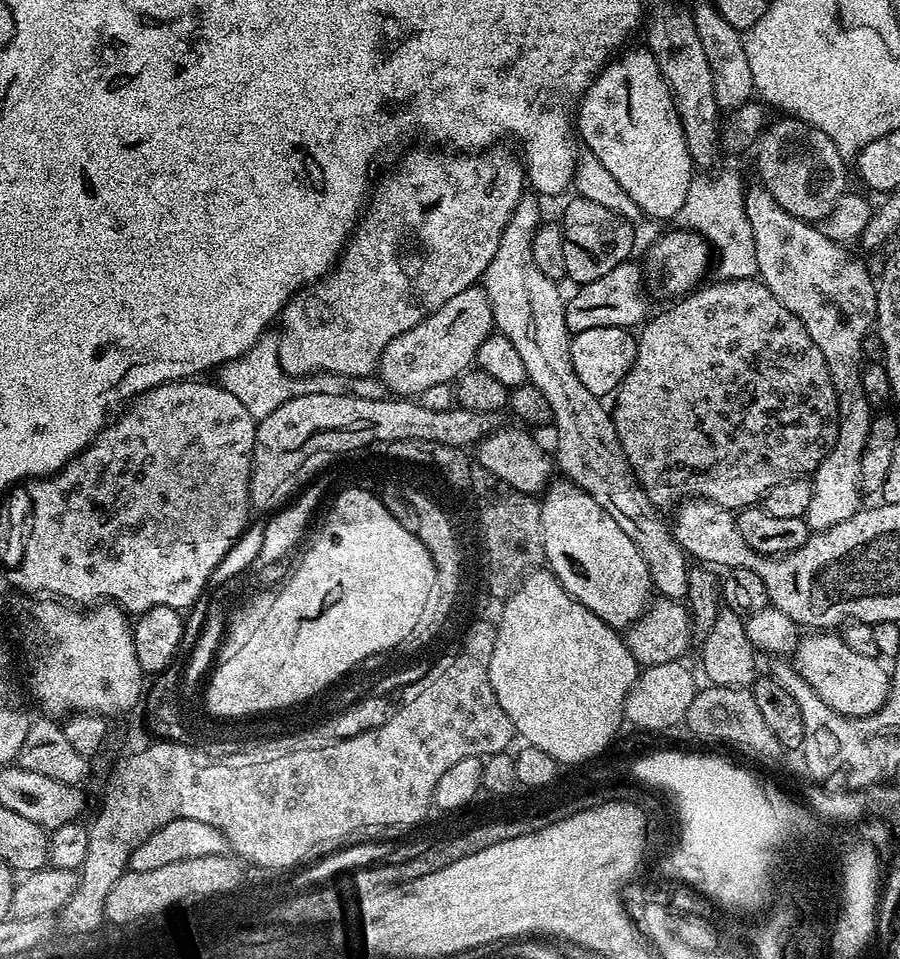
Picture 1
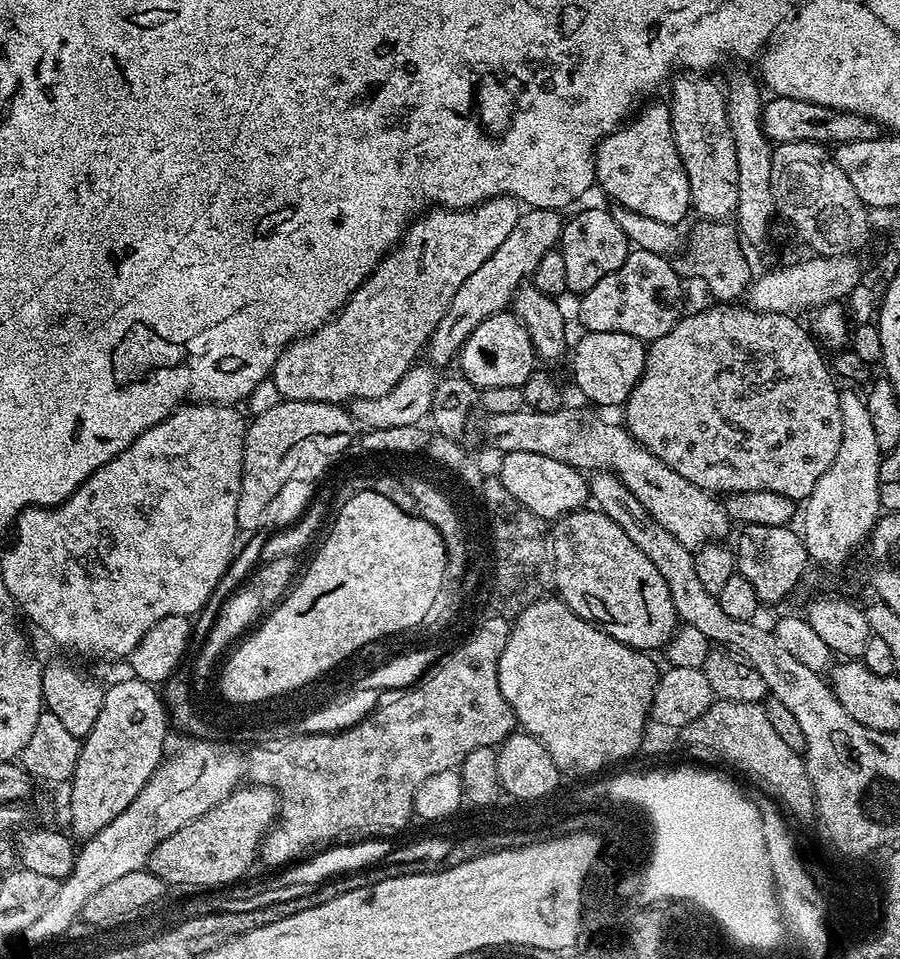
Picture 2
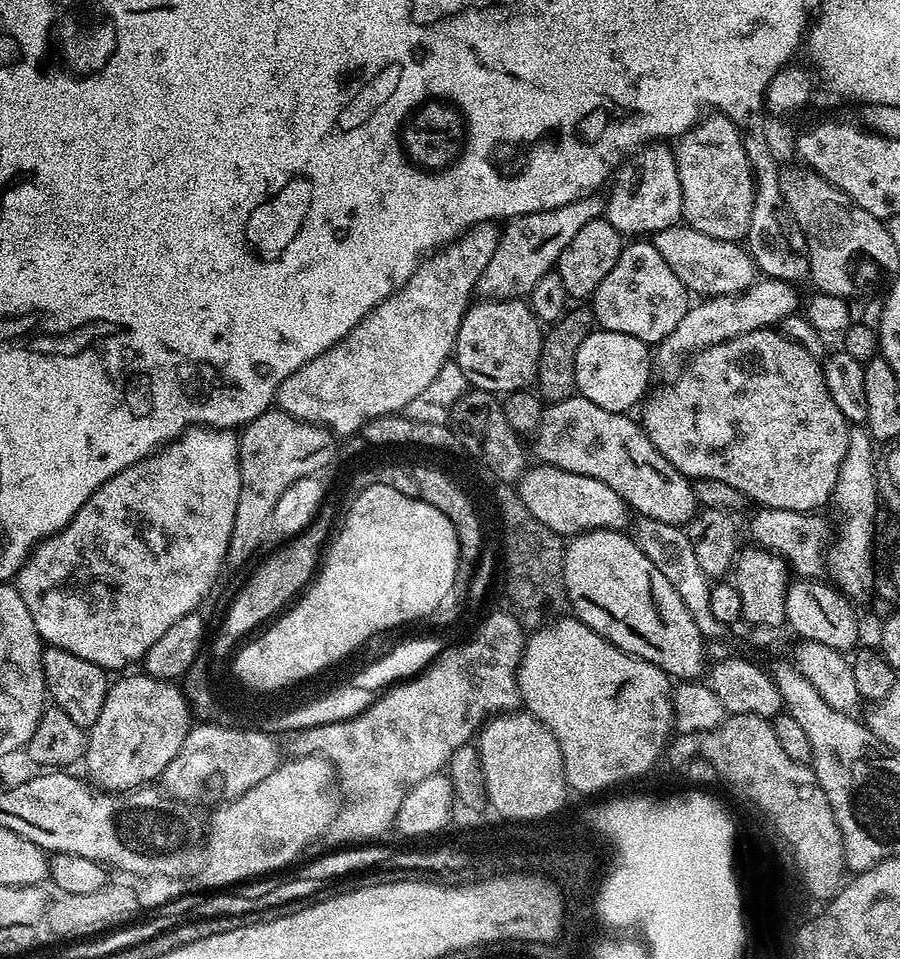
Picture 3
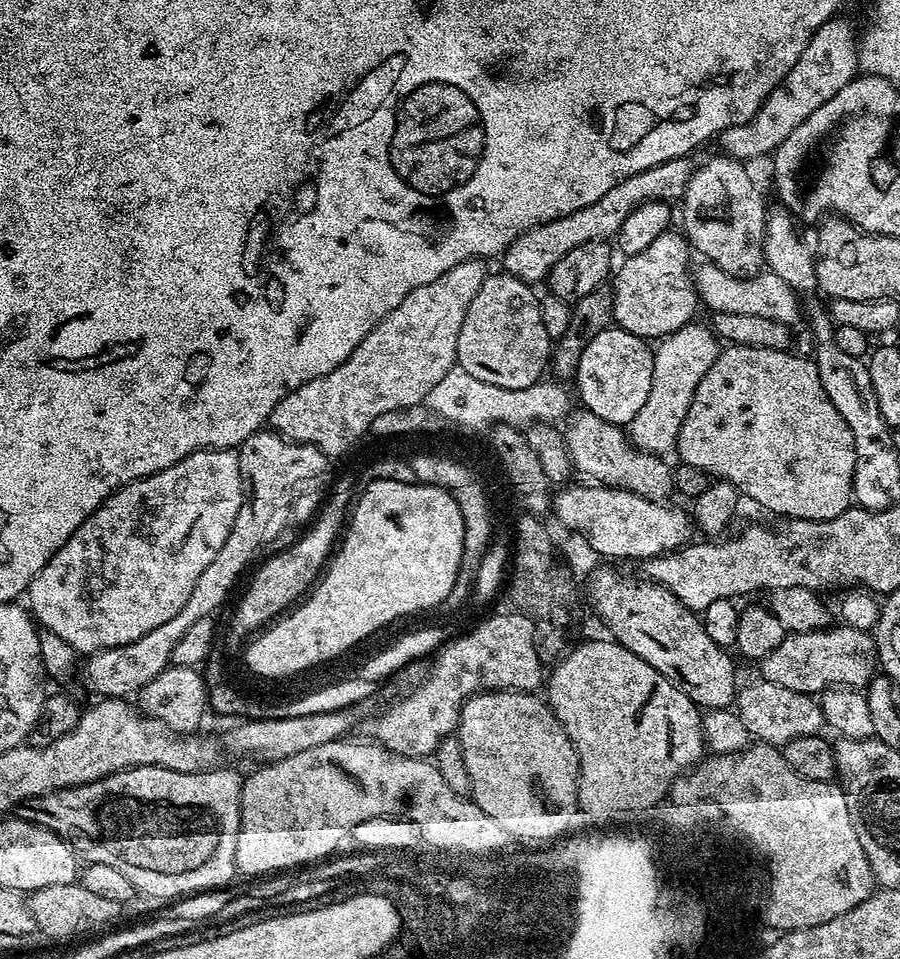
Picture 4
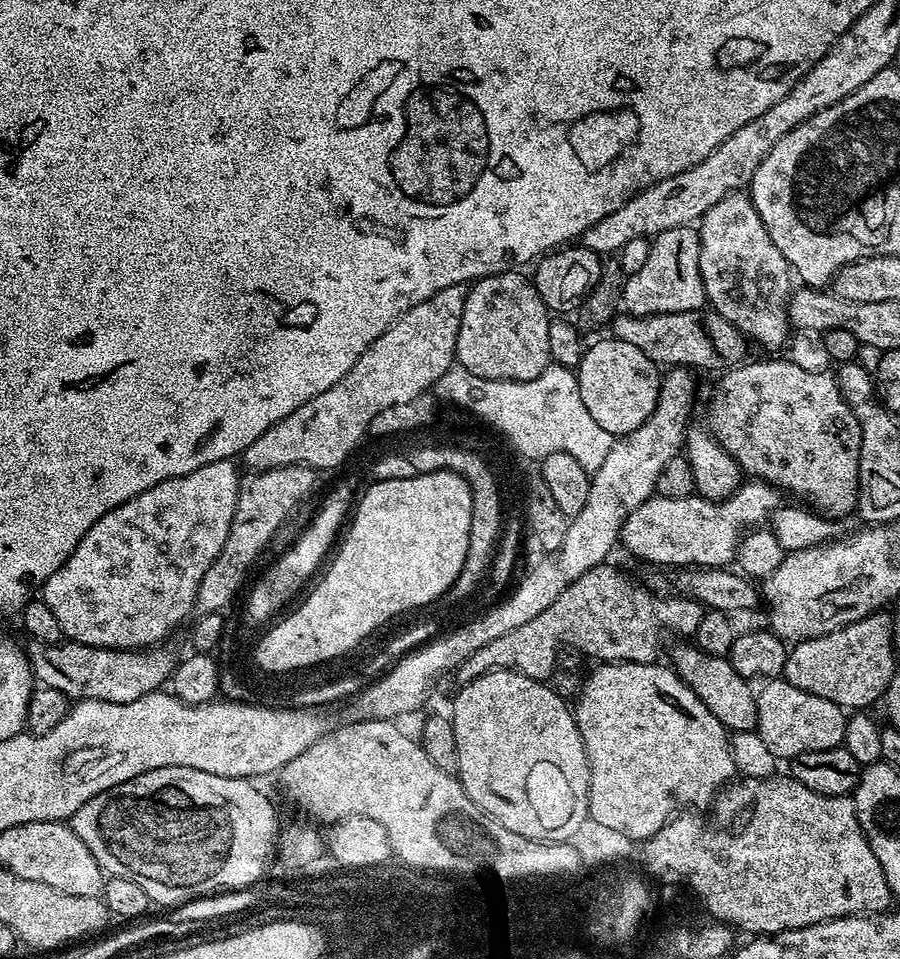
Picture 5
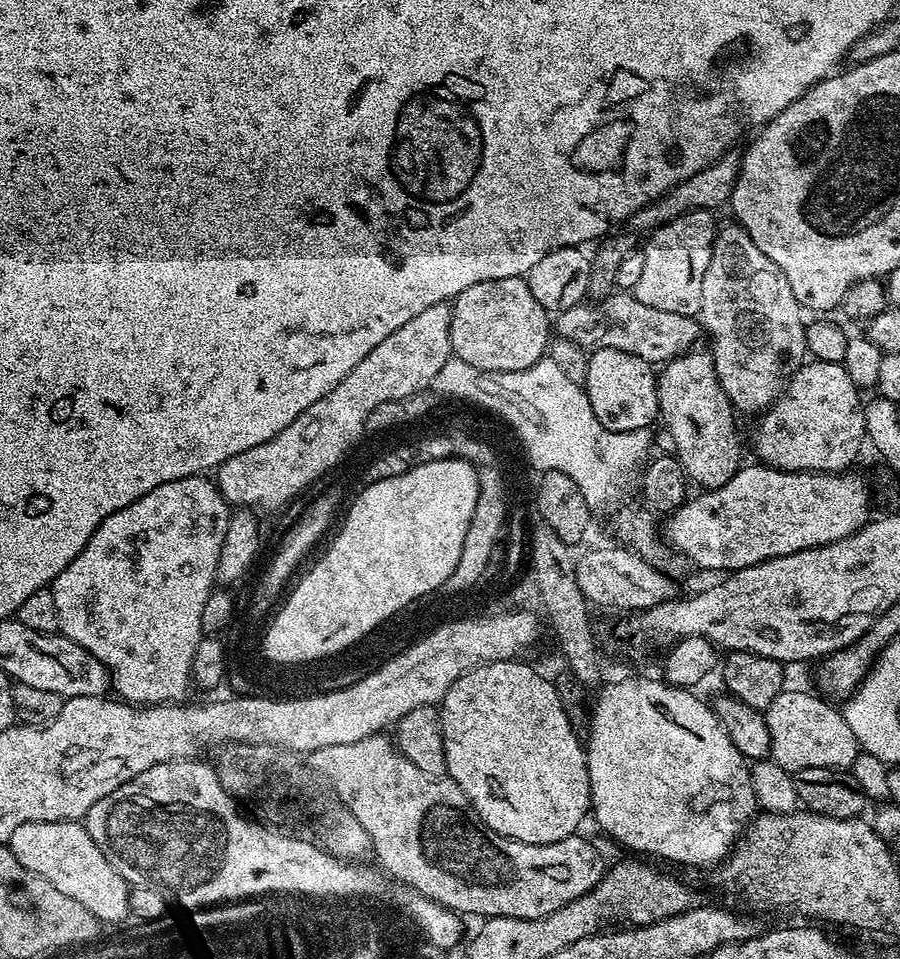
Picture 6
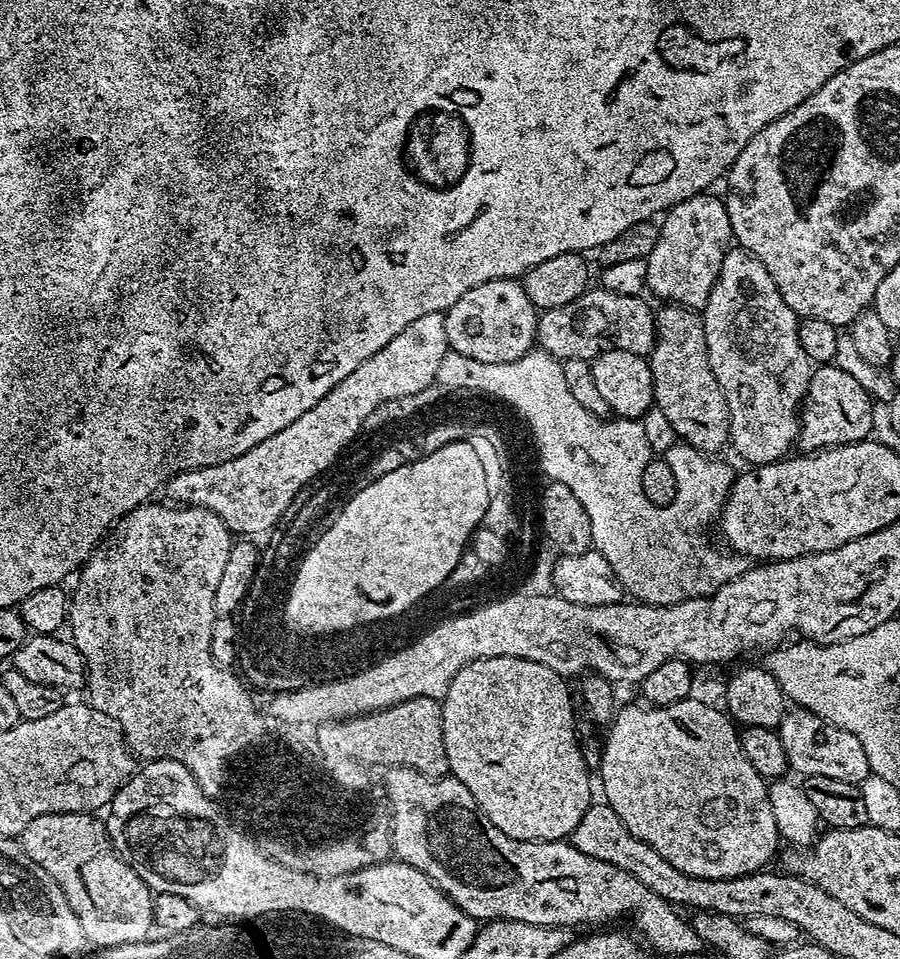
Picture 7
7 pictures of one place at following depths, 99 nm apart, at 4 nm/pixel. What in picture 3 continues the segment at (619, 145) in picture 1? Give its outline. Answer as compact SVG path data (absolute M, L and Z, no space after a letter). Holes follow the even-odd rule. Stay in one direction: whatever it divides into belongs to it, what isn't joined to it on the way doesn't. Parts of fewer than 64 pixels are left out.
M652 142L633 151L614 173L610 184L612 197L606 200L606 218L610 226L617 228L625 237L640 238L681 223L682 190L676 157L673 149L666 145L664 142Z

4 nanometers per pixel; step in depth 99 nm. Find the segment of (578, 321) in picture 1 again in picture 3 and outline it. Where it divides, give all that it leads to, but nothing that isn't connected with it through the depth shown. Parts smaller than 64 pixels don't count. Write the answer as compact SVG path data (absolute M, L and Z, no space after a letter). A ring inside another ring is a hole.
M640 238L620 251L618 262L614 262L614 270L602 278L598 290L591 296L590 307L595 323L603 331L630 334L630 338L638 338L643 344L659 346L667 336L674 334L674 326L678 326L678 322L682 322L688 313L690 293L678 274L666 266L666 258L662 258L662 254L658 254L658 250L647 239Z

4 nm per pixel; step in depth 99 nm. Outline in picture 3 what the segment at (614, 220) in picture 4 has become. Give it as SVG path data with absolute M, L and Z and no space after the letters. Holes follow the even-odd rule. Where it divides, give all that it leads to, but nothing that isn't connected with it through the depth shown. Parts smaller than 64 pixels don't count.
M593 194L566 206L551 208L548 212L531 212L509 219L503 225L500 241L490 262L486 262L486 270L482 270L478 278L476 292L481 297L497 300L514 300L531 294L538 278L559 265L562 250L570 246L570 238L574 238L586 222L599 220L605 215L606 204L600 198Z

